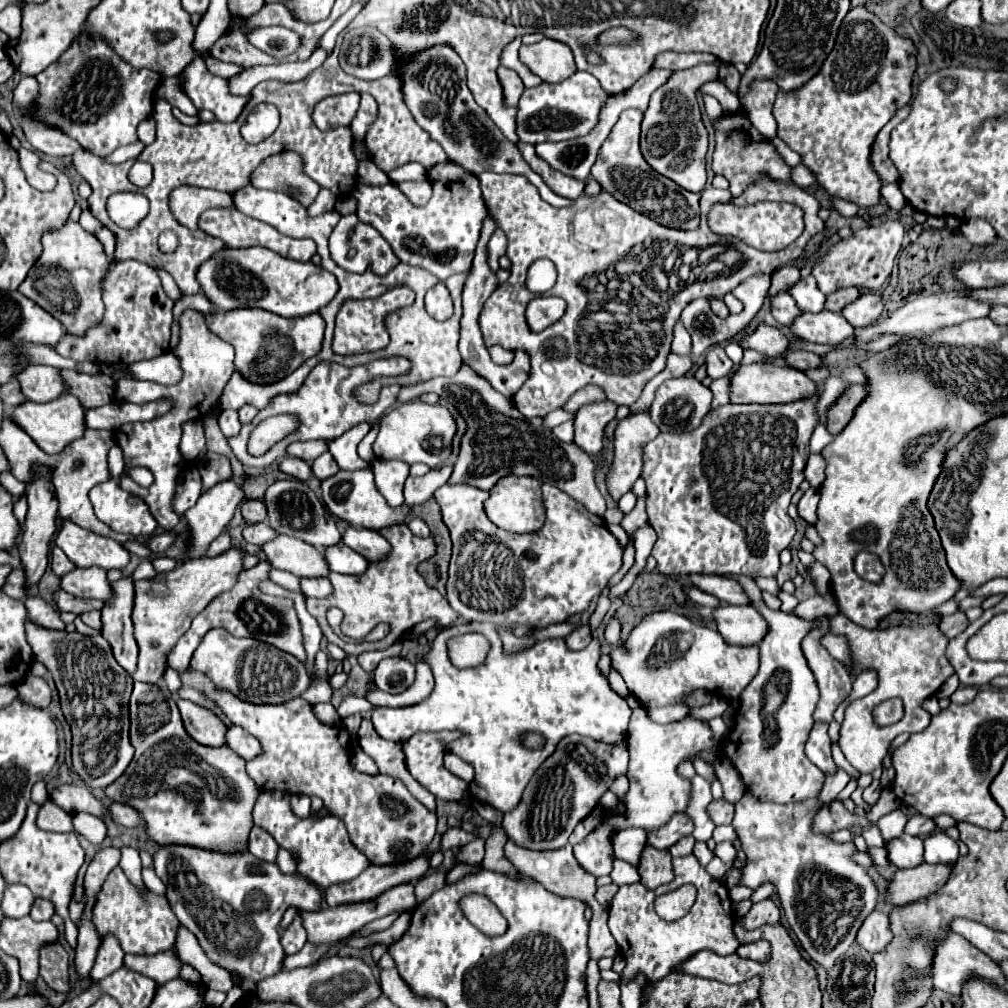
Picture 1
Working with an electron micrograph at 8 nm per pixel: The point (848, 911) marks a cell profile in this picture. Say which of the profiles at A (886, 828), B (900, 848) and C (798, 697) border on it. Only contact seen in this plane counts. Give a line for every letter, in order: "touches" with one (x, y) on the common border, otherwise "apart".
A: apart
B: apart
C: touches (777, 802)

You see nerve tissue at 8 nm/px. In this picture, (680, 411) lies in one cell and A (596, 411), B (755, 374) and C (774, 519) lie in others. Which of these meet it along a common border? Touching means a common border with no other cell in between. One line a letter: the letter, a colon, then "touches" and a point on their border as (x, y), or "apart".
A: apart
B: apart
C: touches (688, 431)

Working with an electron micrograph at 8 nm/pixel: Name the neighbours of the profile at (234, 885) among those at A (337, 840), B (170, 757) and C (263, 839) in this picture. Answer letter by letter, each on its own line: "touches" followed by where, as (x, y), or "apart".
A: touches (308, 878)
B: touches (203, 848)
C: touches (258, 857)

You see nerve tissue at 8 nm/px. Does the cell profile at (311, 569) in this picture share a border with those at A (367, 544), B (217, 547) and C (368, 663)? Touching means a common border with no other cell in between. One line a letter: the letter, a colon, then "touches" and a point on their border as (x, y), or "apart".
A: apart
B: apart
C: apart

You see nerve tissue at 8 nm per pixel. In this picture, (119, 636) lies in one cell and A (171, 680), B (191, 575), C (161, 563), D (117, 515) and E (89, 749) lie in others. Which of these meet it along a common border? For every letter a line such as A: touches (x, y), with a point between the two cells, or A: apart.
A: apart
B: touches (132, 628)
C: apart
D: apart
E: touches (113, 655)

